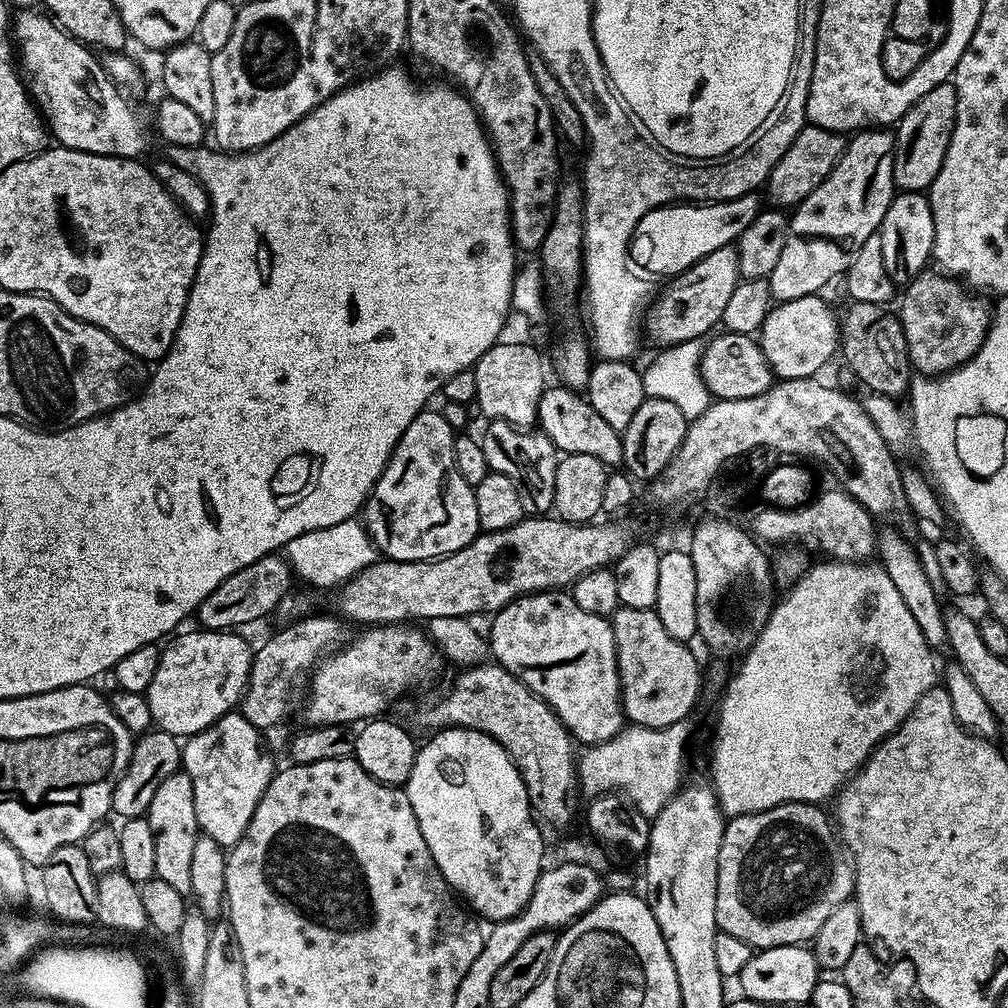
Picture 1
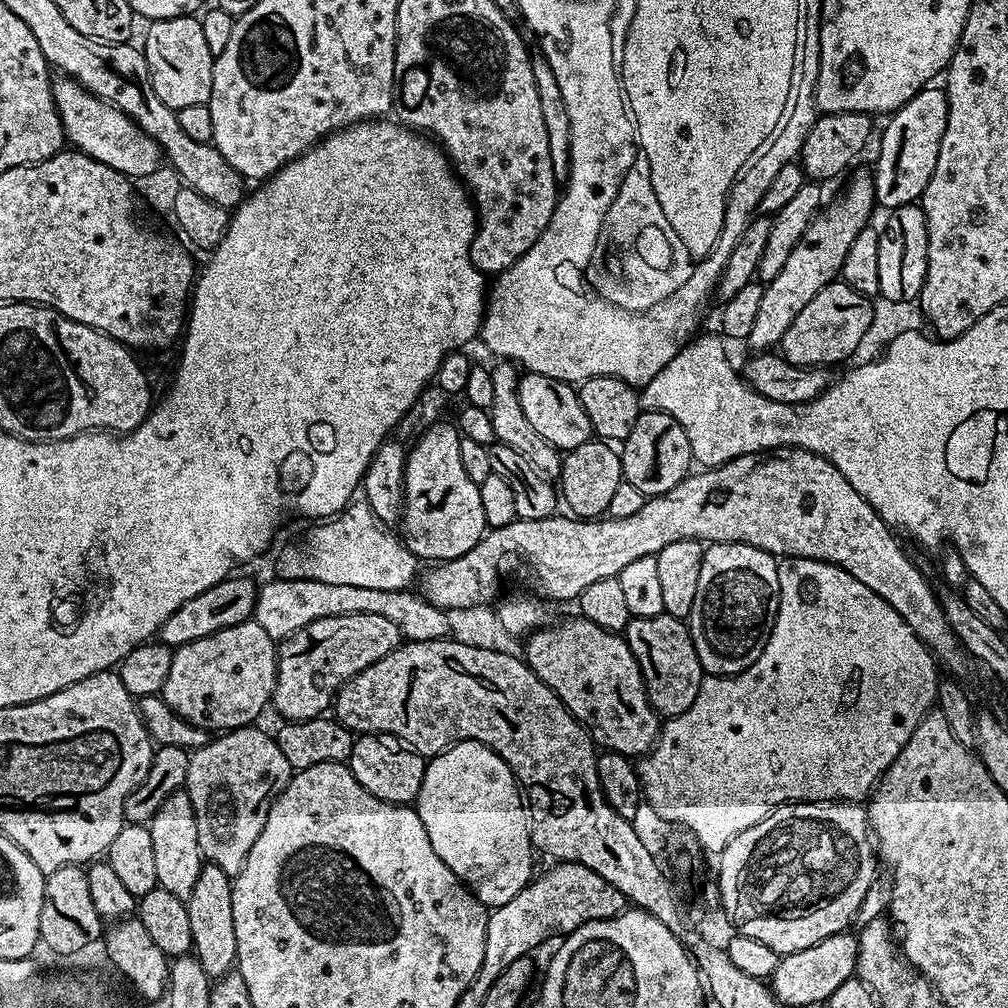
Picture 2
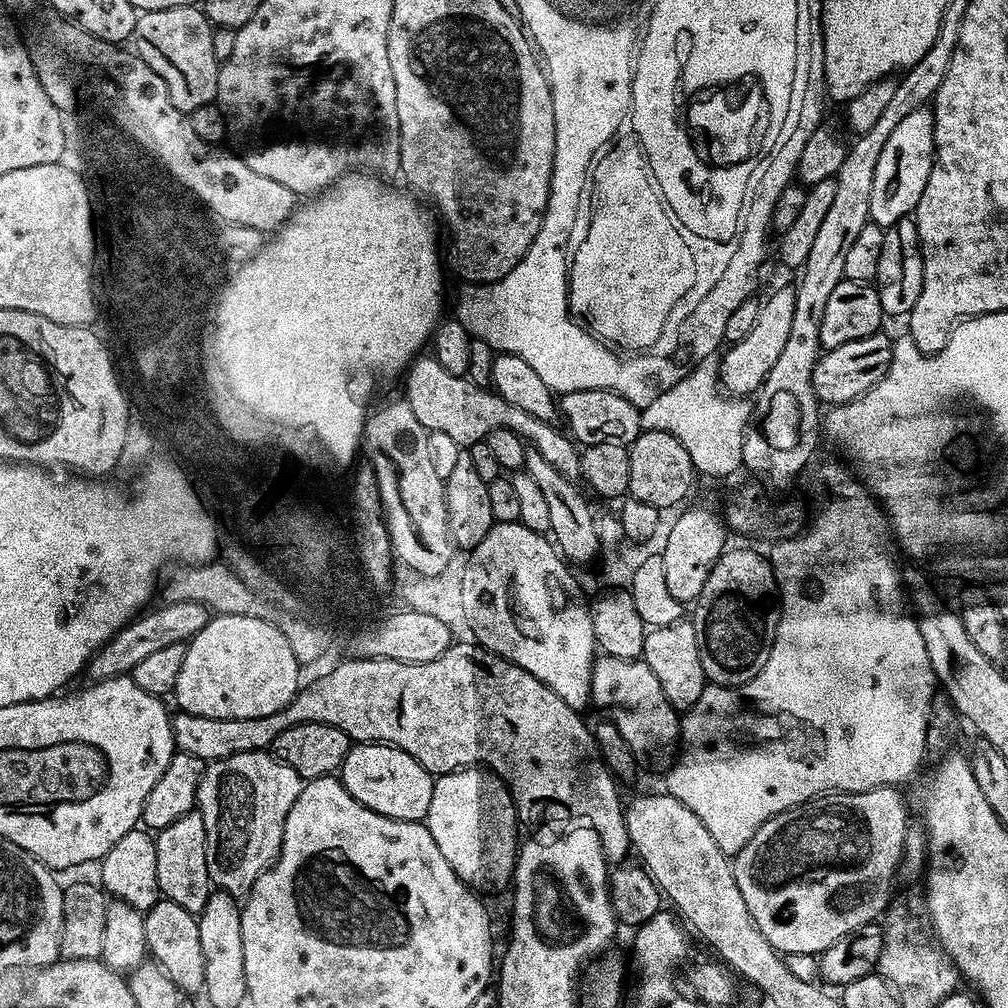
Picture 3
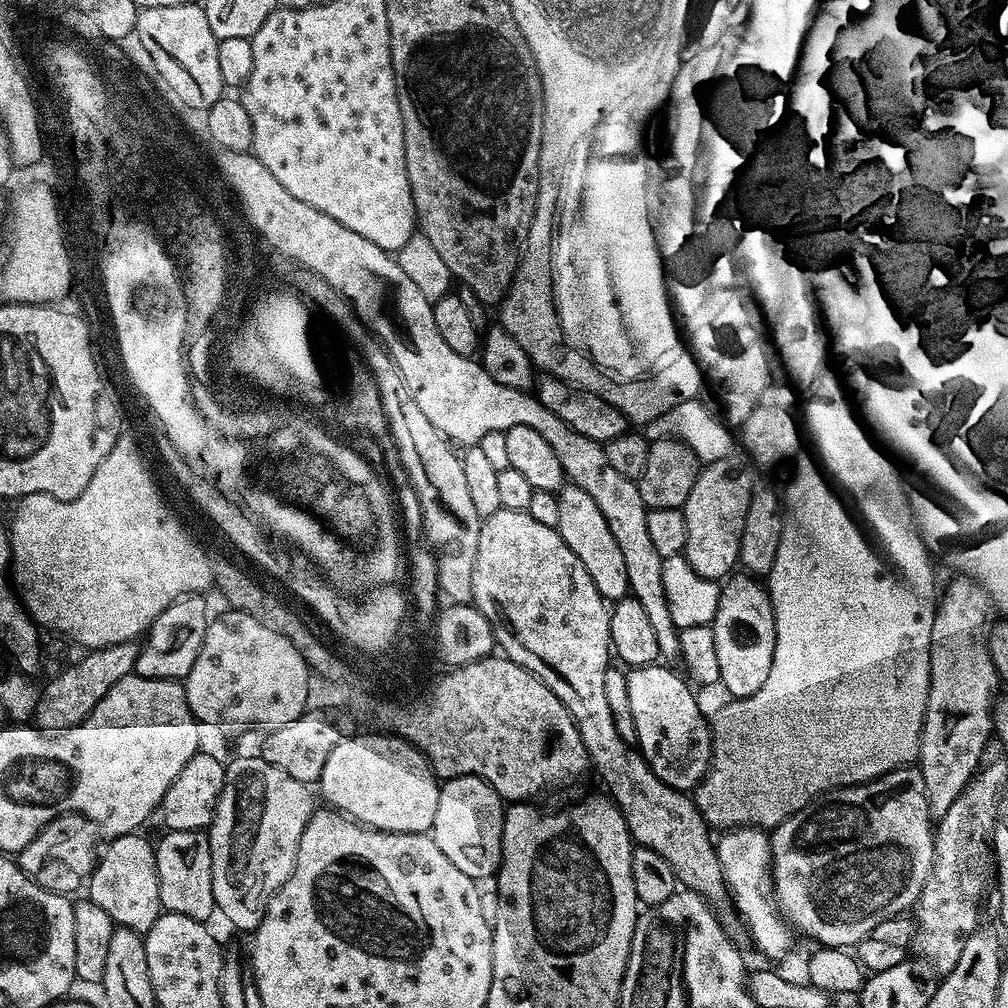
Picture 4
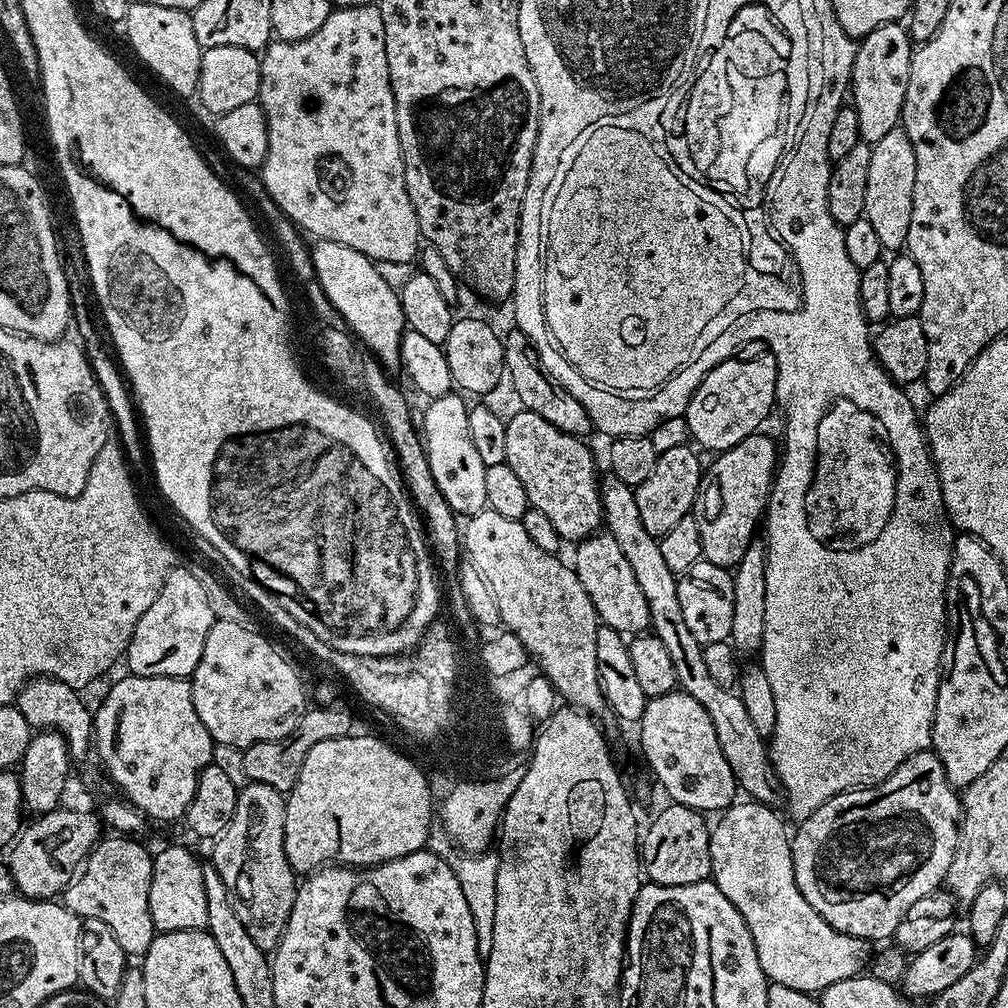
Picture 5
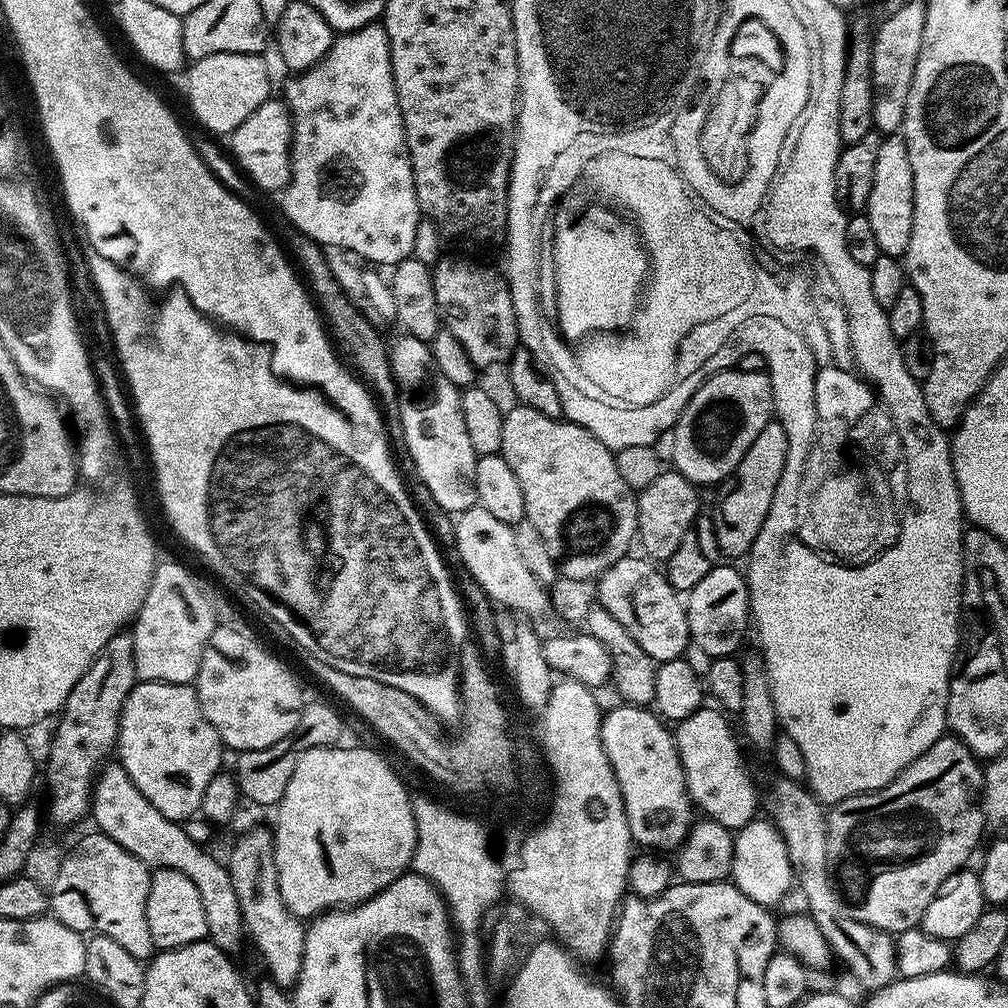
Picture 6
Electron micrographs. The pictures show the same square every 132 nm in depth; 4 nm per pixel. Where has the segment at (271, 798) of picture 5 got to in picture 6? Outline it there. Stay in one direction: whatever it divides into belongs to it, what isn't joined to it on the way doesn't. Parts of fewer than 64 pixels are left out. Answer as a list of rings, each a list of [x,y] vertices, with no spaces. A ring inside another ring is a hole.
[[[256,828],[253,832],[246,833],[233,846],[230,871],[234,890],[238,894],[247,939],[260,951],[260,956],[268,967],[267,979],[279,988],[291,990],[295,988],[298,974],[302,970],[306,924],[301,917],[289,910],[286,902],[282,902],[276,877],[275,849],[273,829]]]

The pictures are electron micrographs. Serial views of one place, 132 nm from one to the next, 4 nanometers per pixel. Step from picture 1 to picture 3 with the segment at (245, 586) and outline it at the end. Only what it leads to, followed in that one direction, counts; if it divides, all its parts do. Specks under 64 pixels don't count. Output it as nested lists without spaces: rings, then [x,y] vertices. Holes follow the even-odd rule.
[[[172,600],[167,603],[153,612],[145,611],[129,620],[100,649],[92,653],[92,658],[86,665],[86,672],[92,675],[93,681],[130,674],[134,666],[138,666],[138,662],[143,662],[148,655],[155,654],[165,646],[184,644],[196,636],[202,626],[208,624],[210,612],[204,605],[193,600]]]

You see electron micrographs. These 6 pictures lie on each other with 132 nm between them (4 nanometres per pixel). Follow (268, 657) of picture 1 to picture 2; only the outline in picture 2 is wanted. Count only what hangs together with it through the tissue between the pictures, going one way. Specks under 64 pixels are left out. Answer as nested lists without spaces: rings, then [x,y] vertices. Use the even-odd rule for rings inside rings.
[[[342,614],[338,618],[318,618],[314,622],[310,622],[306,626],[302,626],[293,634],[288,636],[276,649],[276,685],[272,691],[272,699],[270,701],[271,707],[276,707],[276,712],[285,721],[291,722],[294,720],[315,720],[323,717],[324,712],[329,711],[330,705],[335,701],[336,693],[339,692],[341,686],[344,685],[346,680],[351,680],[353,676],[356,676],[362,670],[366,670],[374,662],[378,662],[386,654],[390,654],[395,648],[401,647],[402,644],[402,633],[400,627],[394,622],[390,622],[390,618],[382,618],[382,614]]]

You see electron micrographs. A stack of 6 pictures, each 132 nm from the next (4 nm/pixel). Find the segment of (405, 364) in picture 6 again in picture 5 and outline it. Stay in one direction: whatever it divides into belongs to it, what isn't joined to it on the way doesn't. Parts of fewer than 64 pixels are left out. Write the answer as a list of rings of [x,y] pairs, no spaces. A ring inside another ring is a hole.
[[[447,394],[436,399],[429,399],[424,408],[424,421],[421,419],[418,424],[424,441],[424,452],[428,455],[428,465],[430,474],[442,490],[442,498],[456,513],[457,517],[467,518],[477,516],[480,512],[488,508],[486,502],[486,468],[478,450],[474,450],[474,442],[470,442],[470,422],[468,421],[469,405],[464,404],[465,397],[460,394]]]

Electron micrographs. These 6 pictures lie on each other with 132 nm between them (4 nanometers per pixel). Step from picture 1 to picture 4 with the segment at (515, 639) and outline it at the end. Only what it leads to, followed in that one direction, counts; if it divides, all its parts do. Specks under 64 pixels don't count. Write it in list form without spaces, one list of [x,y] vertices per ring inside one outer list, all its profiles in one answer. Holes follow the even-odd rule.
[[[663,663],[648,664],[645,668],[633,668],[627,673],[626,695],[630,698],[630,714],[634,718],[636,744],[644,755],[644,761],[654,770],[654,774],[666,786],[677,788],[682,793],[695,789],[704,779],[712,762],[712,729],[709,721],[704,721],[700,704],[691,692],[689,681],[679,671],[671,672],[671,667]]]

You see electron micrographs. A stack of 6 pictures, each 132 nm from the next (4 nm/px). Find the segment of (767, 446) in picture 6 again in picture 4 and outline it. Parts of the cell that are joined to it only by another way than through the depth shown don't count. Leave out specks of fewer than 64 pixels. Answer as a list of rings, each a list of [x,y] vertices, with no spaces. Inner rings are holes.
[[[731,454],[718,461],[705,463],[697,474],[694,490],[690,490],[690,498],[686,498],[682,509],[682,555],[694,570],[694,574],[704,580],[723,581],[733,571],[731,568],[737,567],[740,558],[742,526],[746,526],[746,510],[750,510],[754,469],[747,455],[739,455]]]

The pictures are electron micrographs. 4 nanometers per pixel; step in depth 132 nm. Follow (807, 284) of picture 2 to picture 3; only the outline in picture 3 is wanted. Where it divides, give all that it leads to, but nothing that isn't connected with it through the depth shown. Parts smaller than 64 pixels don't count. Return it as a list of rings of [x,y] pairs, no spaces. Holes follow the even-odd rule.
[[[795,287],[780,288],[768,301],[760,305],[760,313],[750,332],[741,341],[733,343],[729,352],[719,357],[720,378],[723,389],[735,397],[748,398],[759,393],[764,379],[774,370],[774,362],[778,362],[782,350],[790,335],[790,326],[794,323]]]

